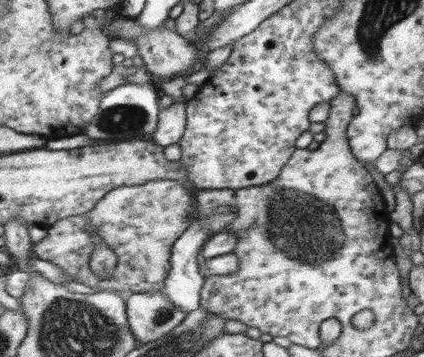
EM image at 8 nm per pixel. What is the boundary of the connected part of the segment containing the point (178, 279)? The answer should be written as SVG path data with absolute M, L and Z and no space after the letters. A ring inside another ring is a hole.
M221 208L217 215L209 217L201 221L196 221L192 228L185 232L181 239L176 243L174 254L172 257L173 269L169 276L168 282L163 291L187 313L194 312L202 307L202 291L207 283L208 277L202 272L199 261L199 255L202 254L206 243L219 232L227 230L227 226L231 226L237 217L229 208Z

